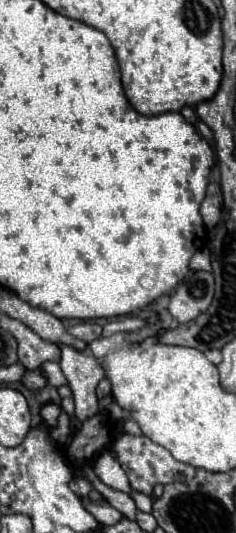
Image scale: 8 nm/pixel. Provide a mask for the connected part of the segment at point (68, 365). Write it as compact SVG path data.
M60 345L62 349L62 373L68 379L68 385L76 403L76 417L80 421L98 413L98 397L96 387L100 379L104 379L104 369L96 361L92 353L76 351L74 347Z

